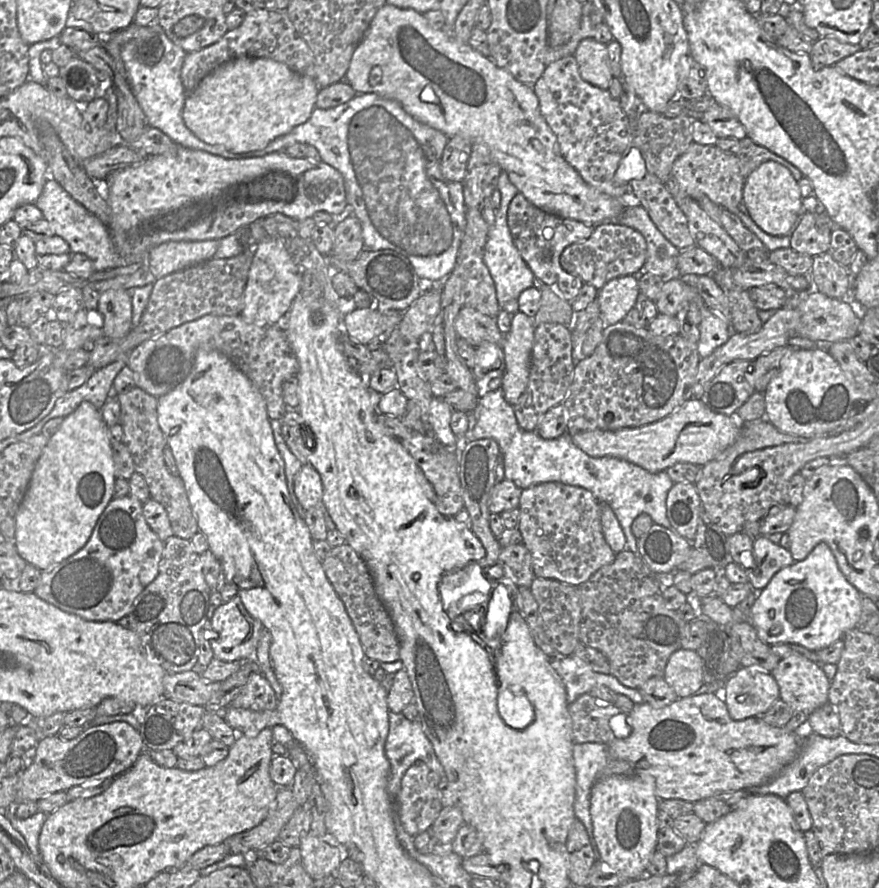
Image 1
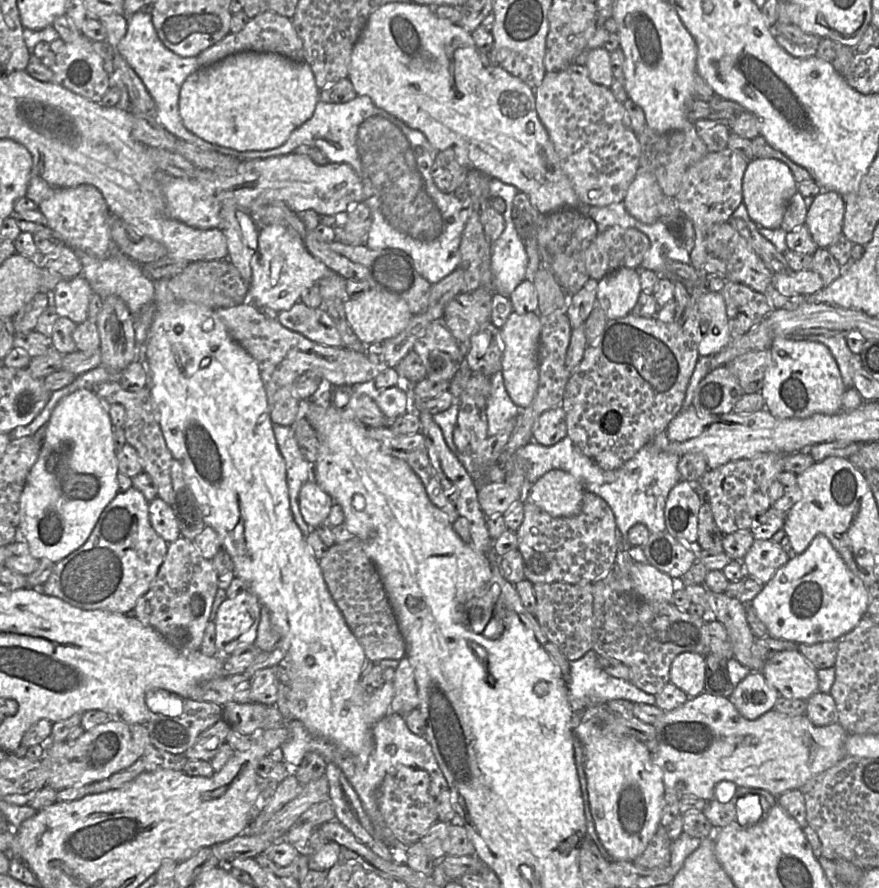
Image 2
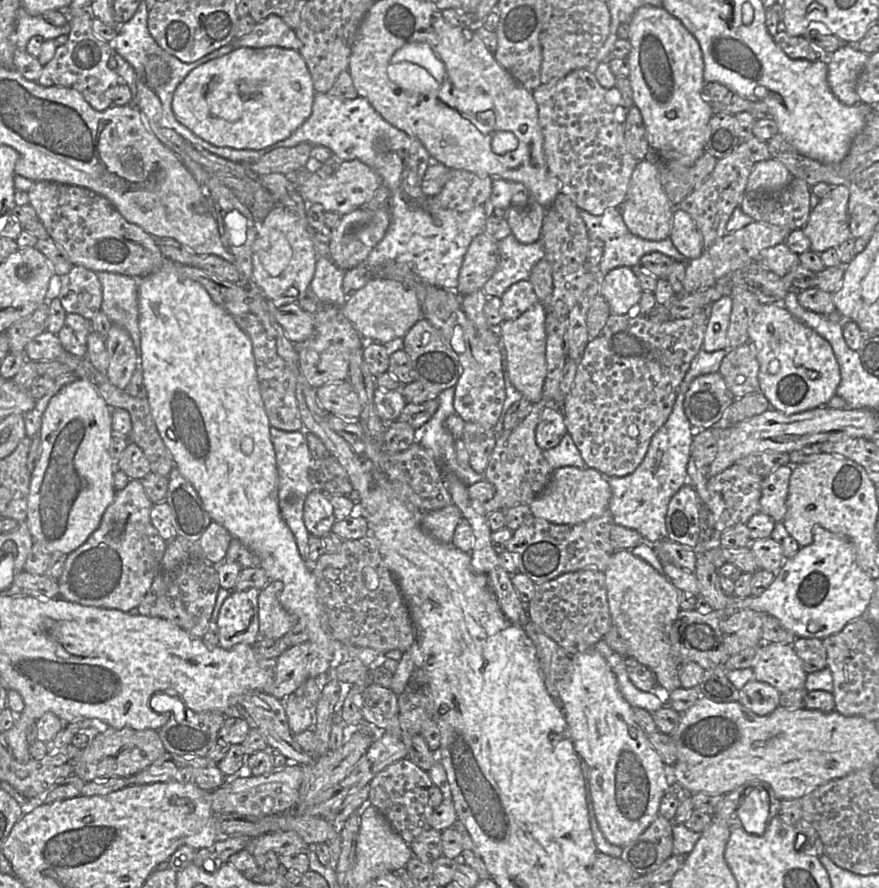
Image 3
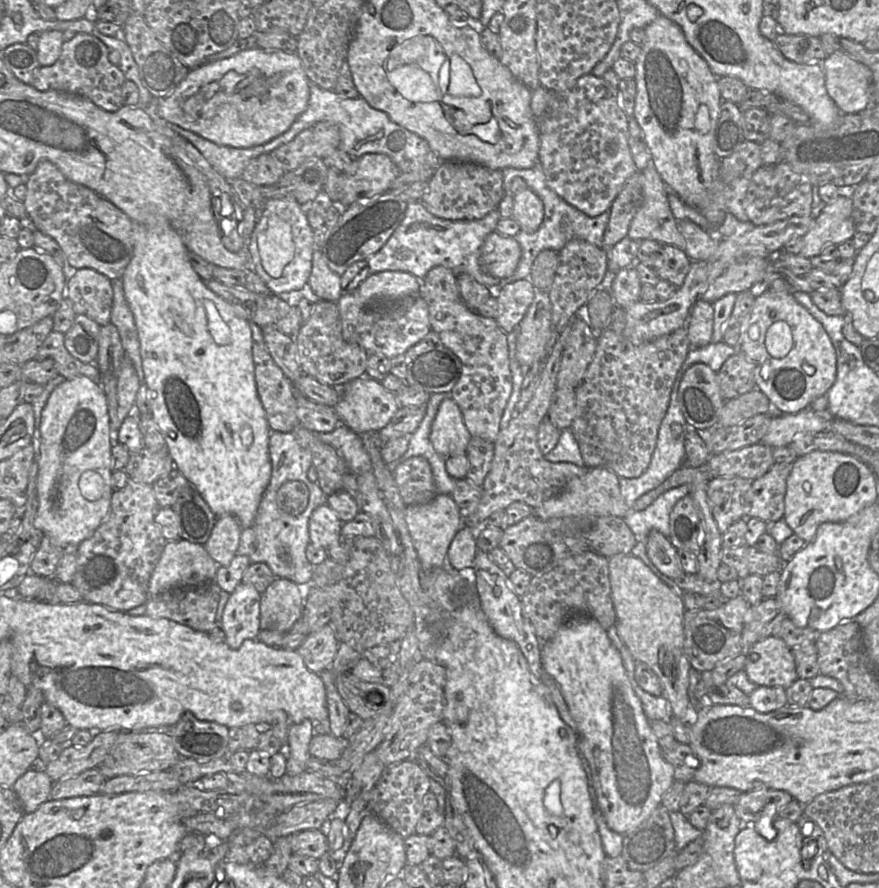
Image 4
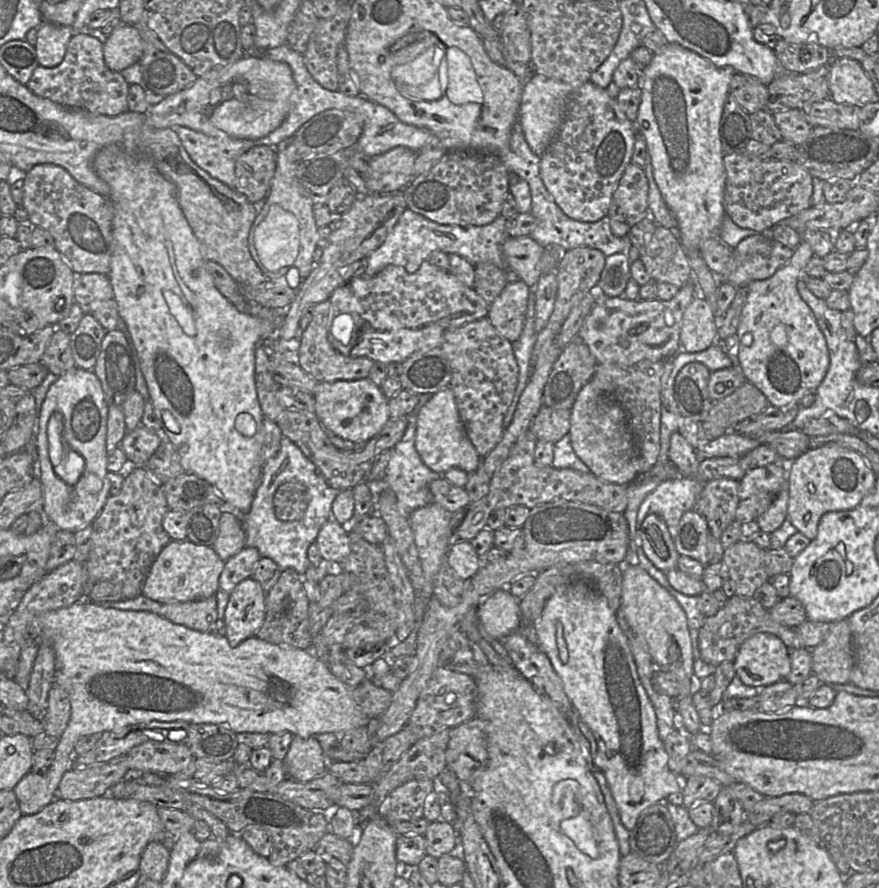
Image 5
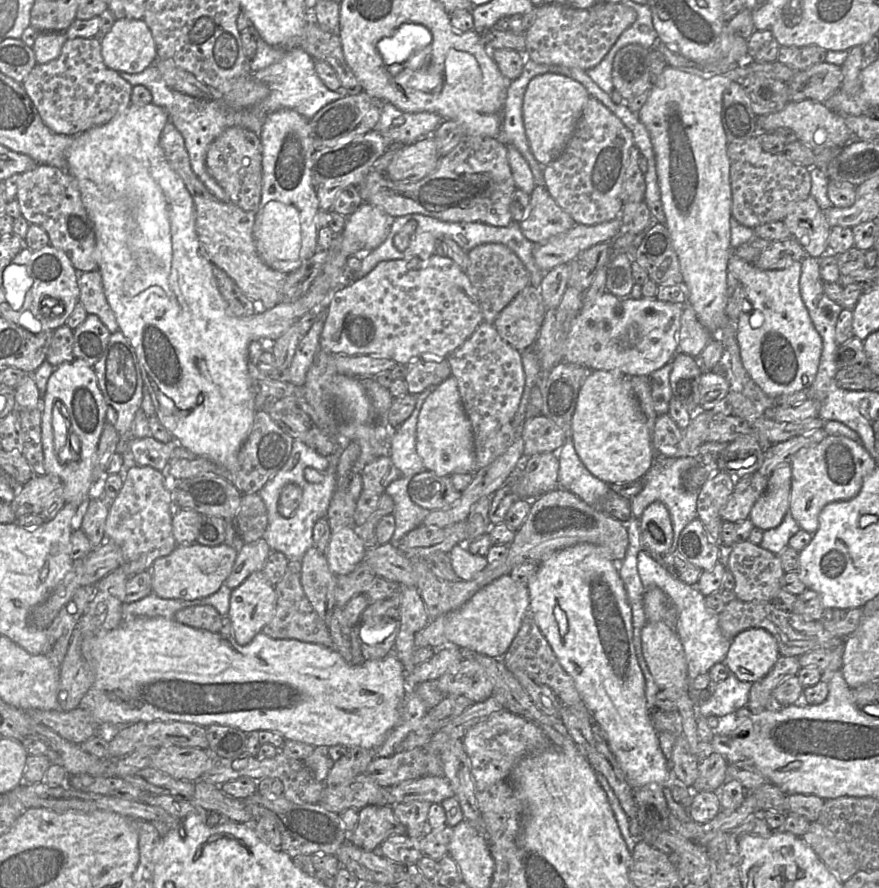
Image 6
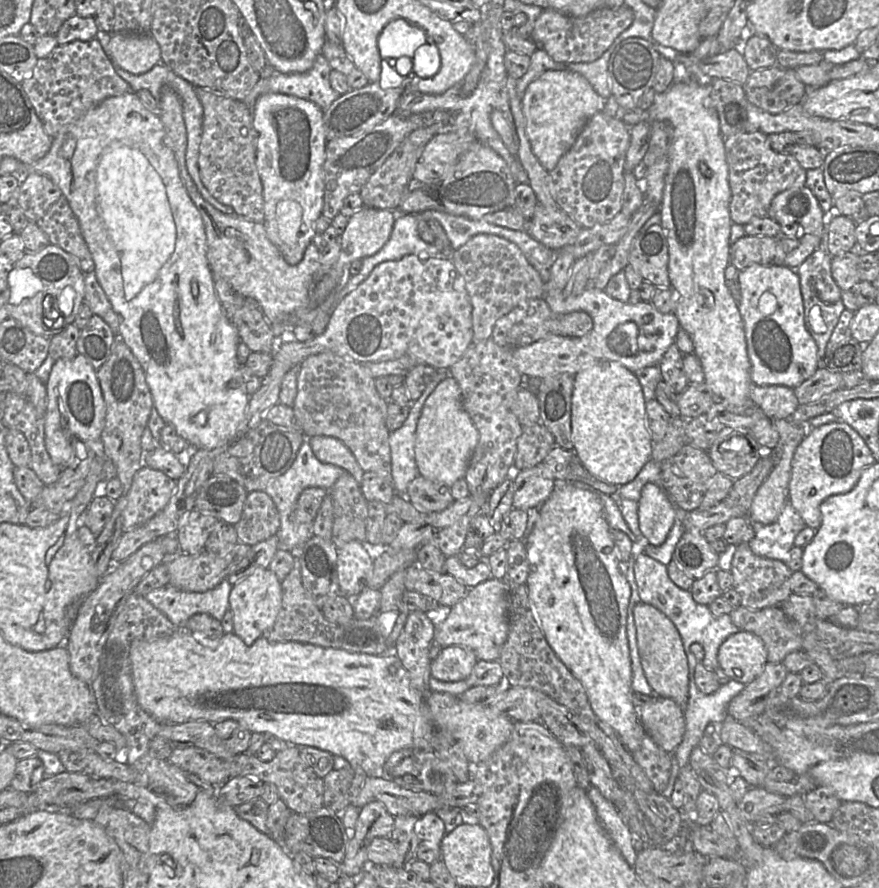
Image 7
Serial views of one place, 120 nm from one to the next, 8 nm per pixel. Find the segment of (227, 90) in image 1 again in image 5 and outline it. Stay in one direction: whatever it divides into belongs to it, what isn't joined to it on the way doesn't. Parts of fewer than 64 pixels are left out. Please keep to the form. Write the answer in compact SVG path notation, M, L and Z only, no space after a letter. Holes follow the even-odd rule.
M244 56L223 69L211 70L189 87L166 96L145 112L147 124L155 128L180 125L207 135L229 135L235 138L258 139L281 125L289 110L289 97L295 89L292 70L286 63L262 56Z

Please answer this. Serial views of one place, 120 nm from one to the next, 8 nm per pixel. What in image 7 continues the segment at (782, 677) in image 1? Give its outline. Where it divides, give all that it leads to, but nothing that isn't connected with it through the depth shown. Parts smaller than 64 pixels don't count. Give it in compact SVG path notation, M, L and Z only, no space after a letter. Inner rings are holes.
M738 631L719 647L718 662L730 679L747 685L763 672L768 662L765 644L752 632Z

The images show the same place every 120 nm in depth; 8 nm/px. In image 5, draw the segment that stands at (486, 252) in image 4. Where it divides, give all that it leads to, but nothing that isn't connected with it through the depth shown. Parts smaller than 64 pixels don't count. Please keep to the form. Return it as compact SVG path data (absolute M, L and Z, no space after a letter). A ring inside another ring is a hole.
M530 236L508 238L502 247L509 267L527 286L535 286L542 276L539 261L544 248Z

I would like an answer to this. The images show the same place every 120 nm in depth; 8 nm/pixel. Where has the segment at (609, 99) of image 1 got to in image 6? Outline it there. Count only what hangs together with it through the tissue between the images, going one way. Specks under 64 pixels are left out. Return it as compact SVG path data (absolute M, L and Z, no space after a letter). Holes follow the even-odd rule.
M589 97L566 147L554 161L543 168L542 185L576 225L591 226L612 221L619 217L624 204L621 199L622 184L633 146L632 132L604 104L594 97Z

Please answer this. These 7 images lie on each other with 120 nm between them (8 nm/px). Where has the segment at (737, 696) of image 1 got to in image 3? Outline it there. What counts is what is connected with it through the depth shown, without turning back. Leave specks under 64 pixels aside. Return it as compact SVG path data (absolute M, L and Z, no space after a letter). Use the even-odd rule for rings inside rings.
M751 680L739 690L739 703L758 716L770 714L780 705L780 692L770 684Z

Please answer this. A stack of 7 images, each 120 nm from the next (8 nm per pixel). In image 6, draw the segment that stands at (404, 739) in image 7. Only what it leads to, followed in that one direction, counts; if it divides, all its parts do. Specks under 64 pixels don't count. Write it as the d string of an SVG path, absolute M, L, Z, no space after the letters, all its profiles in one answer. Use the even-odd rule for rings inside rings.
M124 617L114 629L100 631L94 637L83 642L83 655L94 673L94 681L82 699L80 707L86 709L100 725L100 731L107 731L109 725L125 727L138 722L172 722L194 723L202 727L213 724L238 728L246 734L253 731L277 732L285 740L309 744L313 747L341 745L346 748L361 747L376 750L385 741L389 732L398 723L400 706L407 695L406 674L395 654L388 654L382 659L365 660L362 664L352 666L333 648L296 639L274 639L261 631L247 645L239 645L231 635L221 635L207 630L196 629L174 619L163 617Z

